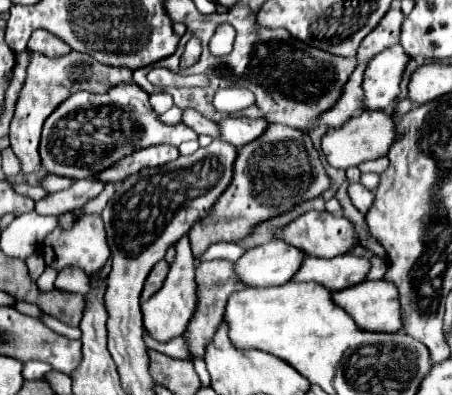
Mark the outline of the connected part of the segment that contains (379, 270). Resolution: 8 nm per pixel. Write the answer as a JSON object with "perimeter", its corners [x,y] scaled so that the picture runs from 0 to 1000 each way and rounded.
{"perimeter":[[[823,651],[823,681],[819,681],[819,706],[845,706],[854,696],[854,661],[850,651]]]}

